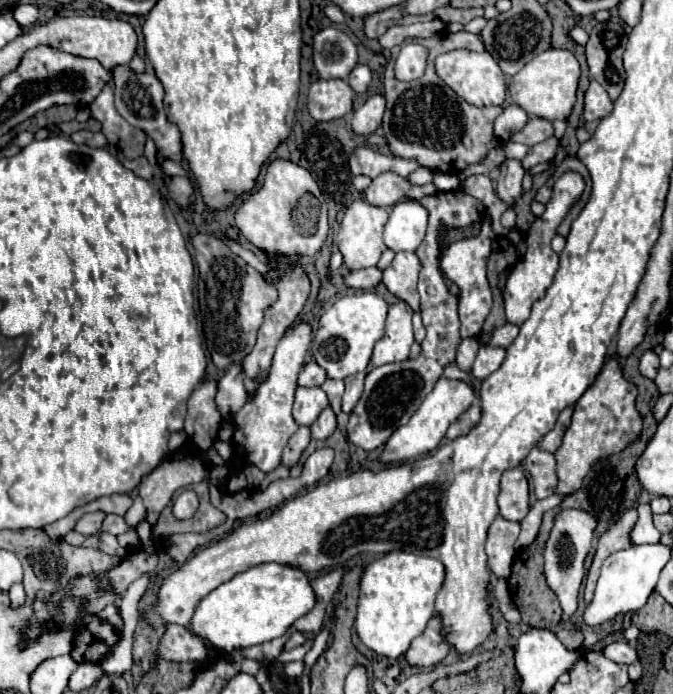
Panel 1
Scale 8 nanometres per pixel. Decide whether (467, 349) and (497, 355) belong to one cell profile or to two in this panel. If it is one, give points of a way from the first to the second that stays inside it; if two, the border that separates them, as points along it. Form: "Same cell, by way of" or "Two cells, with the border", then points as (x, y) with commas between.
Two cells, with the border (470, 373), (471, 366), (473, 365), (474, 359), (476, 358), (477, 352), (479, 351), (479, 348), (481, 346)

